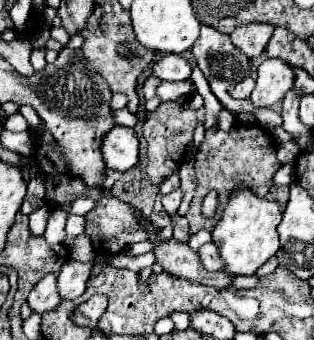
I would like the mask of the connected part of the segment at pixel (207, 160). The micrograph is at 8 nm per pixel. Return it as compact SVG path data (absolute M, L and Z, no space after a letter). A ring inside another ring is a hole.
M243 125L235 131L221 131L221 129L211 129L205 133L205 139L201 143L201 149L197 153L197 163L195 163L195 173L197 173L197 181L199 181L199 187L193 195L193 201L191 201L191 207L187 211L187 221L191 225L191 233L197 233L199 229L207 229L207 231L213 231L215 223L219 221L231 193L237 189L237 187L247 187L251 189L257 197L265 197L271 189L271 177L273 173L281 167L281 163L277 161L277 155L275 155L275 145L271 141L271 137L259 129L257 125ZM209 191L217 191L219 197L221 197L221 203L217 207L217 213L211 217L211 219L205 219L201 215L201 201L203 197L209 193Z

